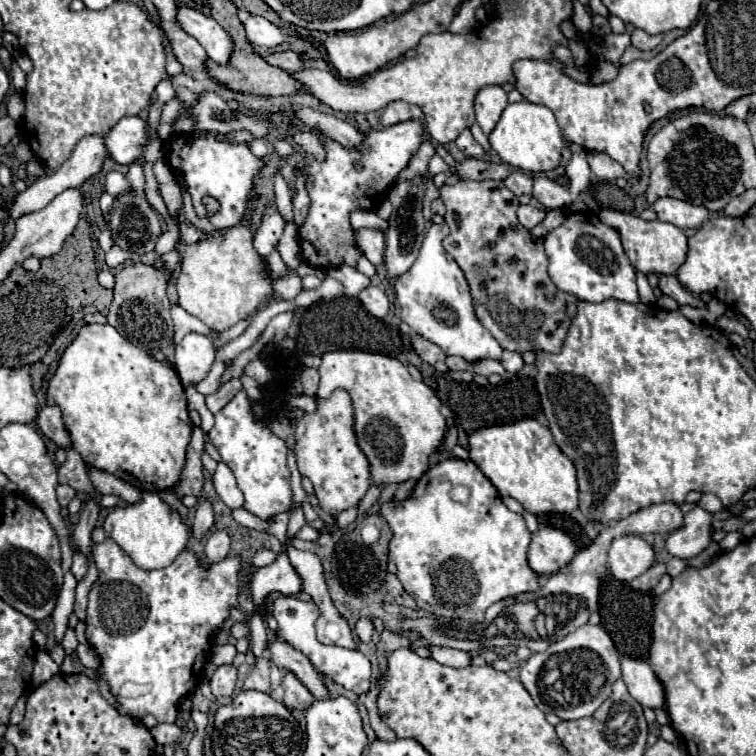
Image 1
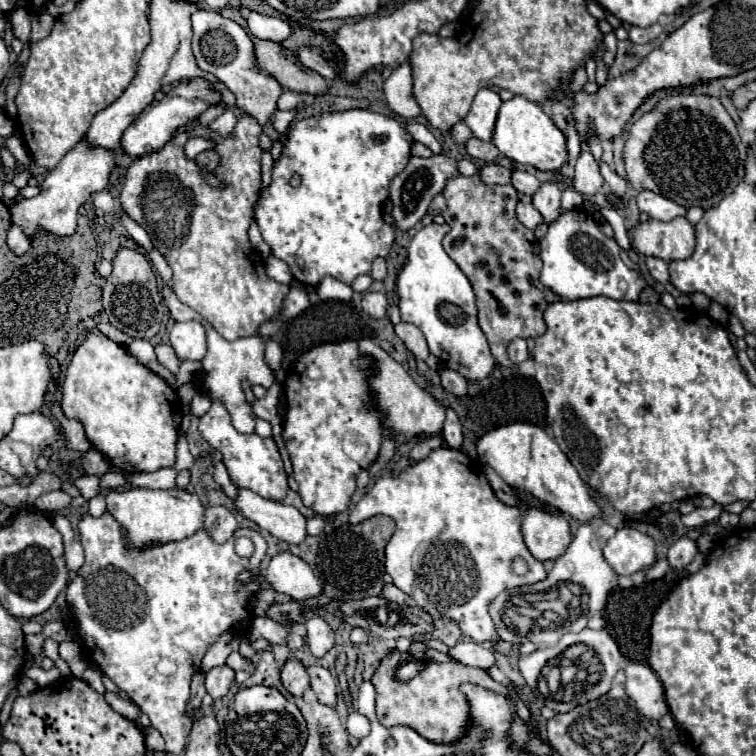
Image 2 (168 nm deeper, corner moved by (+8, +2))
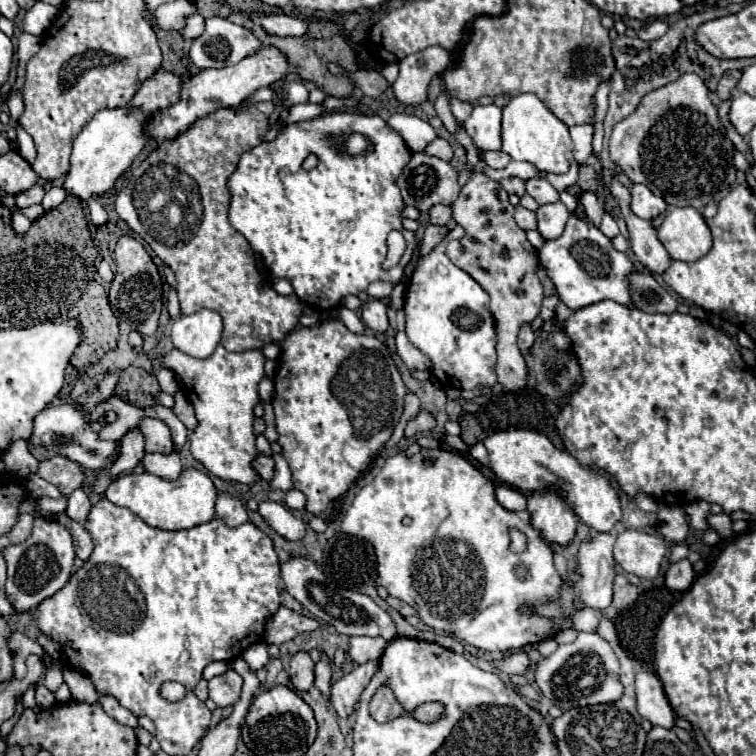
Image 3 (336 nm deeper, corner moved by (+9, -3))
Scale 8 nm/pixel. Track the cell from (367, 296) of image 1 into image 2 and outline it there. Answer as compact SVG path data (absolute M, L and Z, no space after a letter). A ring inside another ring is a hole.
M365 292L361 306L363 306L363 312L371 318L381 320L387 316L387 298L381 292Z

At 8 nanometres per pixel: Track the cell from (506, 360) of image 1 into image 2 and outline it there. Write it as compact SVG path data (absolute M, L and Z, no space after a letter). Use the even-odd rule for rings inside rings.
M515 338L511 344L509 344L509 356L513 362L523 362L527 360L529 356L529 350L527 350L527 342L523 338Z

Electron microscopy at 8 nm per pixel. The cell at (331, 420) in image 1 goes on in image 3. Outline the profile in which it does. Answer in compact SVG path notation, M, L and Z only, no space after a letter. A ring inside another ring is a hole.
M340 321L316 329L292 331L282 343L282 365L274 377L274 413L282 455L290 465L292 483L306 495L306 511L320 515L332 501L342 499L354 481L372 465L374 455L390 439L400 419L406 387L388 347L374 335L354 335Z

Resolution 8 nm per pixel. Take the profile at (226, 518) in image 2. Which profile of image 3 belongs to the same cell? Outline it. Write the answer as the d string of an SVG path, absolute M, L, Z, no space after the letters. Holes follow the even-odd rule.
M228 493L220 495L216 501L216 519L222 519L228 527L240 527L242 523L248 521L248 513L244 509L242 499L232 497Z

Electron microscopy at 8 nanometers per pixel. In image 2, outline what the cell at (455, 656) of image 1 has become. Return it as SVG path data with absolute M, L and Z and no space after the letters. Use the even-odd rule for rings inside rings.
M475 642L457 644L455 648L449 650L449 656L457 658L465 666L475 666L475 668L483 668L483 670L489 670L491 666L495 666L493 650L489 650L481 644L475 644Z

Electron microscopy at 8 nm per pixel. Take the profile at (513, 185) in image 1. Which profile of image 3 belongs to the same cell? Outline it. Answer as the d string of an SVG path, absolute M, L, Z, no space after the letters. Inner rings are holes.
M540 177L540 179L528 179L528 181L524 181L524 185L526 185L526 193L530 197L534 197L540 205L558 201L558 191L544 177Z

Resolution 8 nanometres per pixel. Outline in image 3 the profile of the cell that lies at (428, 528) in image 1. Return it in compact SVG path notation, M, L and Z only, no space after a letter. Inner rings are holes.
M422 449L406 457L396 453L388 457L382 471L372 483L362 487L354 497L342 531L348 535L364 537L374 545L378 561L378 585L386 587L392 597L406 601L414 607L420 619L436 629L450 633L482 651L518 651L524 645L538 643L556 633L556 627L542 617L524 617L518 613L520 603L546 603L558 597L562 577L554 569L552 549L542 541L538 531L530 525L528 511L514 513L502 509L494 497L494 483L486 479L462 455L448 449ZM518 529L526 535L528 545L522 553L510 551L510 531ZM514 565L530 567L530 579L518 581L512 573Z

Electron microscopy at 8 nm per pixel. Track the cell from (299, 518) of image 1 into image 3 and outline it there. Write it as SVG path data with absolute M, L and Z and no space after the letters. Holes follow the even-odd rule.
M320 651L320 659L314 667L314 675L316 675L316 689L320 689L326 697L328 697L328 689L330 689L330 675L332 675L332 667L330 667L330 659L324 651Z

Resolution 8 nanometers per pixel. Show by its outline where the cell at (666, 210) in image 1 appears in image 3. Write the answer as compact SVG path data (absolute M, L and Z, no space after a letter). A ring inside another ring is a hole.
M630 185L630 193L632 193L630 209L634 211L634 215L642 219L654 219L660 213L668 211L668 205L662 201L662 197L656 197L646 185Z

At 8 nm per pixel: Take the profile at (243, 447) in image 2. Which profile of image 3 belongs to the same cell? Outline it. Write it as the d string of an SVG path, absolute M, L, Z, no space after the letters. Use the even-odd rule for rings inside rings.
M258 453L252 461L252 469L258 473L260 479L264 481L272 481L274 477L274 457L272 455L264 455L264 453Z

